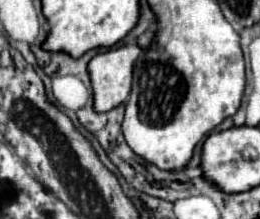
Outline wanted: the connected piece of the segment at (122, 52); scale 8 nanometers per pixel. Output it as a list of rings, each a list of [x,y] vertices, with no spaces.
[[[121,45],[97,53],[89,61],[93,107],[103,113],[123,105],[131,93],[133,65],[143,53],[139,45]]]

